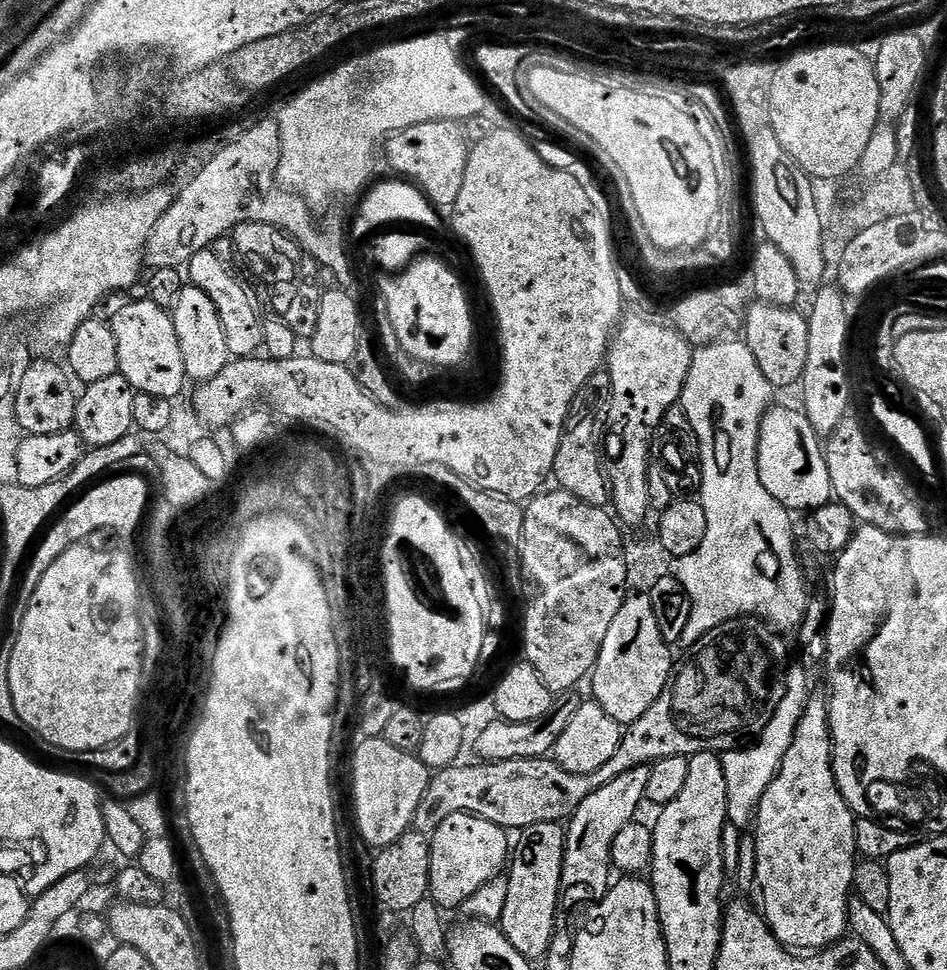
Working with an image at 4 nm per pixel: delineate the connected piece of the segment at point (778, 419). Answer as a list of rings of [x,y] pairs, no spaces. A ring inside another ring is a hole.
[[[769,407],[764,414],[764,420],[760,424],[760,445],[758,446],[758,478],[762,478],[762,486],[782,502],[789,513],[807,514],[815,508],[821,508],[833,503],[832,483],[830,482],[830,470],[826,466],[824,446],[821,437],[814,430],[814,426],[808,420],[808,415],[799,407],[776,408]]]

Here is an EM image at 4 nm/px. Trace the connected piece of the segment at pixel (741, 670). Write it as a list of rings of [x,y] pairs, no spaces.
[[[741,618],[731,620],[714,630],[710,630],[702,639],[693,644],[690,652],[692,657],[684,665],[675,669],[666,690],[638,718],[638,722],[627,725],[620,738],[620,749],[601,766],[594,774],[570,774],[562,766],[558,766],[551,758],[538,757],[518,758],[517,760],[498,761],[496,763],[476,762],[473,768],[441,768],[429,779],[426,794],[422,794],[422,802],[418,802],[418,810],[412,819],[412,828],[423,836],[431,837],[433,832],[450,818],[450,814],[470,814],[478,818],[486,818],[486,822],[494,822],[505,830],[523,830],[539,824],[560,824],[572,819],[572,816],[606,782],[614,782],[618,774],[626,774],[626,770],[651,766],[658,760],[675,756],[693,756],[703,752],[723,754],[734,752],[755,741],[766,730],[770,718],[778,710],[784,693],[788,690],[788,644],[781,633],[771,624],[759,618]]]

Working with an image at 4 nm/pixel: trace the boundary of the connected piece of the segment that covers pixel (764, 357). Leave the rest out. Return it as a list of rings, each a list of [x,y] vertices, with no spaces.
[[[753,303],[744,317],[742,329],[743,339],[746,341],[750,354],[754,354],[754,362],[758,362],[758,370],[766,374],[766,382],[772,384],[773,389],[788,388],[791,384],[799,385],[804,379],[806,370],[806,354],[810,354],[810,330],[808,318],[803,311],[796,312],[795,307],[783,308],[773,304]]]

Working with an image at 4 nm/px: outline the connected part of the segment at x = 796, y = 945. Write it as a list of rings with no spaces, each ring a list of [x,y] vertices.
[[[809,695],[794,742],[782,758],[782,766],[770,782],[756,811],[756,884],[764,899],[762,915],[778,942],[789,950],[815,954],[845,939],[848,927],[848,901],[853,895],[854,874],[858,863],[856,851],[857,817],[838,790],[832,769],[832,735],[828,725],[827,695]]]

